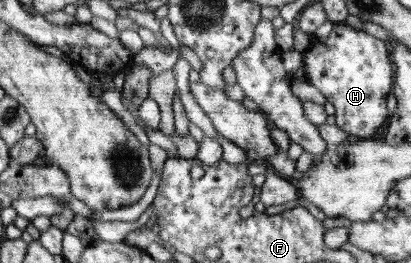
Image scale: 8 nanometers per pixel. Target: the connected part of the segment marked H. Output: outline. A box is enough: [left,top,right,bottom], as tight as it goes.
[302,23,395,140]

